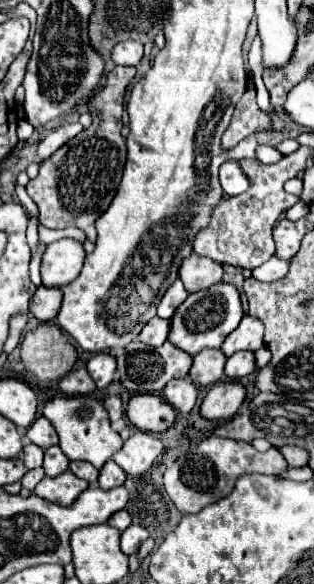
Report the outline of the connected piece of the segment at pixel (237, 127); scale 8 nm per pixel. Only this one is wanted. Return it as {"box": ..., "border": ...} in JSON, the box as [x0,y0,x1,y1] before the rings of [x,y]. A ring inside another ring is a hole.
{"box":[220,87,270,150],"border":[[[248,87],[234,108],[234,114],[226,132],[222,134],[222,142],[220,142],[222,150],[230,150],[248,134],[256,134],[268,128],[270,128],[270,118],[266,116],[266,112],[258,108],[256,90]]]}

